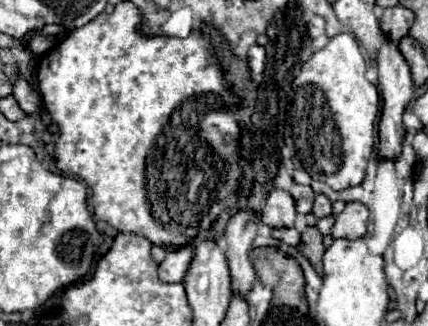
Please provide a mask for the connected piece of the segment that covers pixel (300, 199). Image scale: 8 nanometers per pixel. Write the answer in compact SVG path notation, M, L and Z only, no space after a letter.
M294 184L290 192L295 199L295 206L299 214L309 214L313 208L313 200L315 200L315 192L308 185Z

